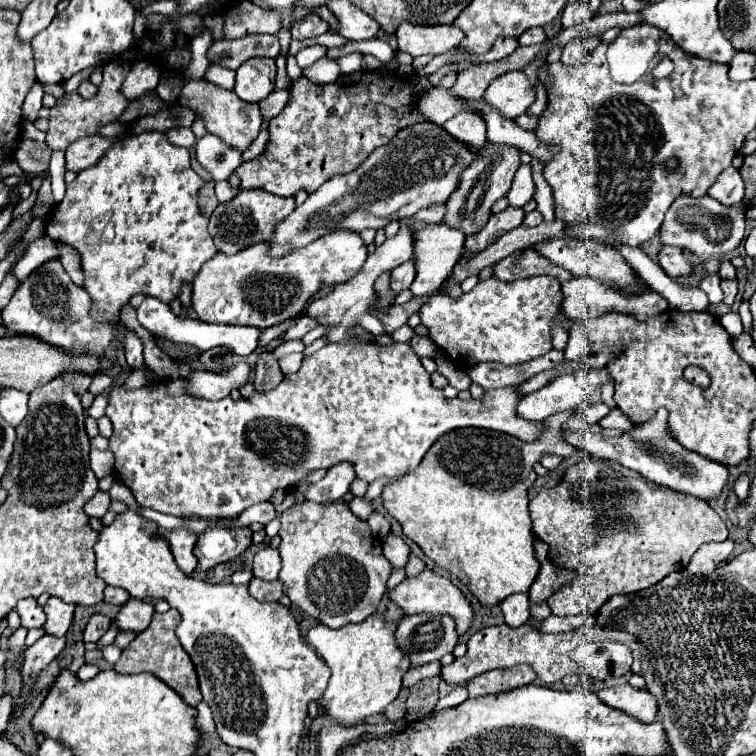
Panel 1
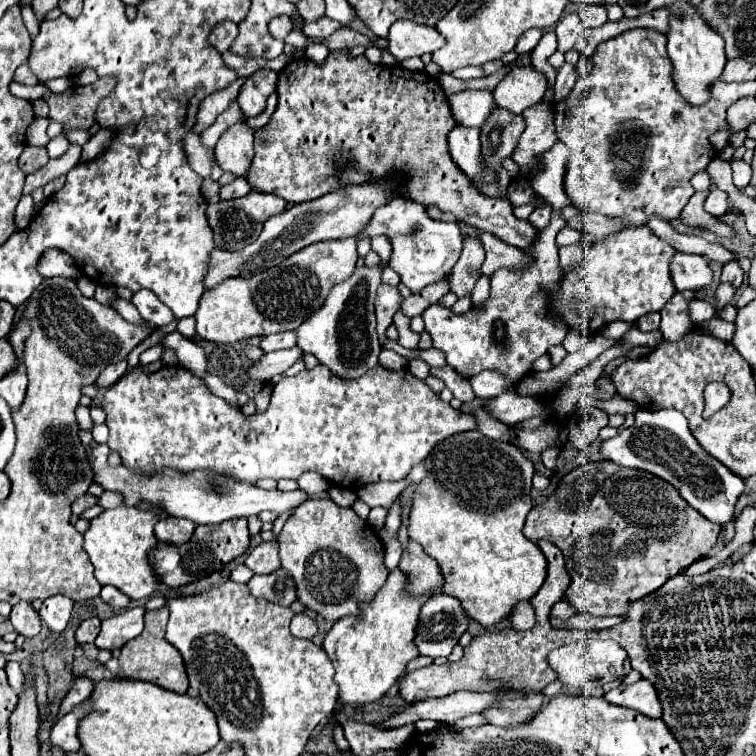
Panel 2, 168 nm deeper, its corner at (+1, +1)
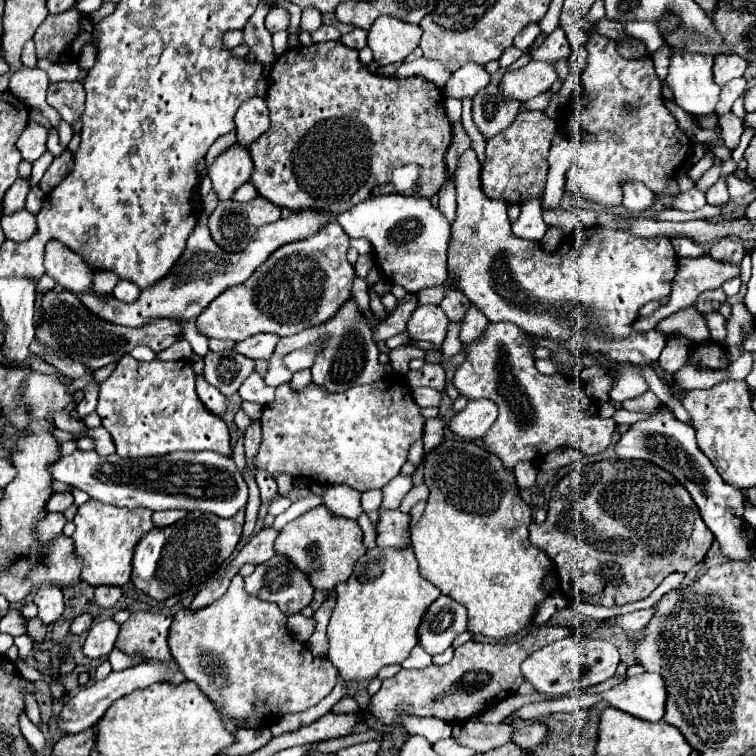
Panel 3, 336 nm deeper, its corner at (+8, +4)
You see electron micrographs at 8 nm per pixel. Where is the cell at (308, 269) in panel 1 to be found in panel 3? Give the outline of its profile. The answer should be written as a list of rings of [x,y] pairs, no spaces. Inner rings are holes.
[[[337,221],[325,225],[319,235],[279,247],[245,283],[229,287],[205,307],[195,319],[197,331],[209,339],[243,341],[257,333],[285,337],[323,323],[351,295],[355,269],[347,261],[347,249],[349,237]]]

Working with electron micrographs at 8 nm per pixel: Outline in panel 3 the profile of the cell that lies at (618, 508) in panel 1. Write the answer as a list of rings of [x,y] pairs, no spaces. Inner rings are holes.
[[[611,459],[611,461],[599,461],[599,463],[589,463],[581,469],[575,469],[571,473],[567,473],[551,491],[551,501],[549,501],[549,511],[547,511],[547,519],[543,523],[531,523],[529,525],[529,541],[533,547],[541,549],[547,553],[547,557],[553,561],[555,565],[555,571],[559,575],[559,581],[569,581],[573,583],[577,589],[581,589],[583,593],[583,601],[591,603],[591,605],[603,605],[603,607],[621,607],[625,603],[635,603],[635,601],[641,601],[645,597],[649,597],[657,587],[659,583],[673,571],[683,571],[687,573],[695,563],[699,563],[705,553],[709,551],[711,543],[713,543],[713,533],[709,531],[709,527],[705,527],[699,511],[697,511],[697,505],[691,501],[691,497],[685,495],[683,487],[675,483],[675,487],[667,487],[667,485],[661,485],[661,473],[667,473],[663,471],[661,467],[653,465],[653,463],[647,463],[647,461],[617,461],[617,459]]]

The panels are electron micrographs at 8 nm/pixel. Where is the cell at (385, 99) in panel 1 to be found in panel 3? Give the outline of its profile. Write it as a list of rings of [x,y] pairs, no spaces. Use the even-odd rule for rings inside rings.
[[[329,41],[287,49],[273,63],[267,81],[271,125],[255,143],[249,145],[249,153],[255,165],[251,183],[275,205],[289,207],[291,211],[313,207],[339,215],[369,197],[391,193],[391,171],[403,163],[423,165],[423,173],[413,193],[417,197],[431,199],[451,181],[445,153],[453,143],[453,127],[445,115],[445,97],[439,87],[423,77],[401,79],[369,73],[359,61],[355,49]]]

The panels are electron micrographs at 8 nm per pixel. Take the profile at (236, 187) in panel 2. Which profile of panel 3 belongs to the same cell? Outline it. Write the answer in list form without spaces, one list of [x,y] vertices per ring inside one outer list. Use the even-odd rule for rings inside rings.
[[[251,181],[243,183],[243,185],[233,193],[233,199],[235,199],[235,201],[251,201],[253,197],[257,197],[257,189],[253,187]]]

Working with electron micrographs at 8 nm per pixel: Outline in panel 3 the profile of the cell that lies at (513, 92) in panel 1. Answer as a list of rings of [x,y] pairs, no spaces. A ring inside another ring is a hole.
[[[531,61],[521,69],[505,71],[505,75],[499,81],[499,89],[505,99],[515,99],[519,103],[525,103],[537,97],[539,93],[547,91],[555,79],[557,73],[553,63]]]

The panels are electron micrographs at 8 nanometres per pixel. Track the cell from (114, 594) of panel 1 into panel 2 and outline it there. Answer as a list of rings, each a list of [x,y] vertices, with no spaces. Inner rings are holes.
[[[102,586],[100,598],[106,604],[110,604],[112,608],[120,608],[120,610],[124,610],[124,608],[128,608],[132,604],[132,600],[126,594],[122,594],[118,588],[112,588],[112,586]]]

